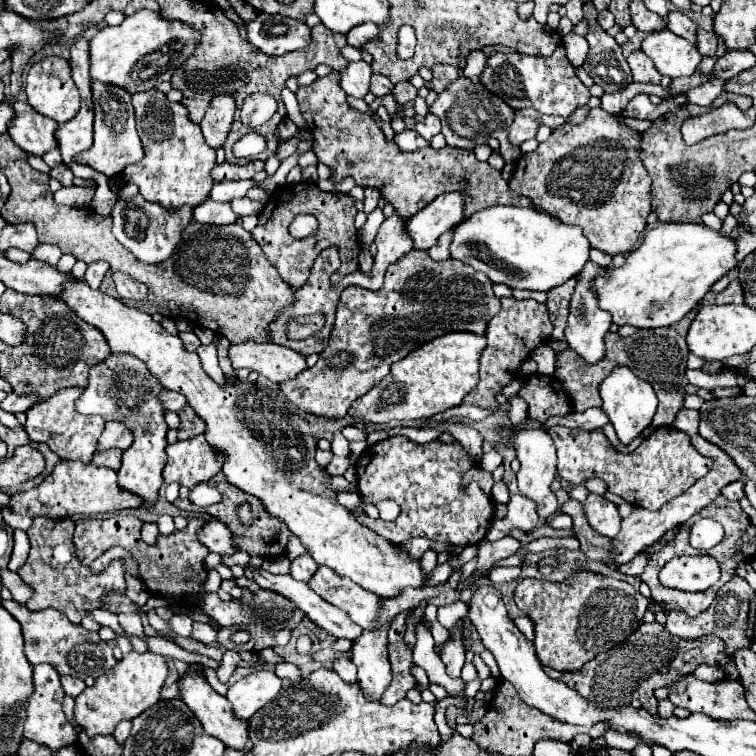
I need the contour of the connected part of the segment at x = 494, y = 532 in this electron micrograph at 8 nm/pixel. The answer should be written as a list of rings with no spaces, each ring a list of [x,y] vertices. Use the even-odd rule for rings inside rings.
[[[511,495],[507,503],[509,511],[503,519],[491,519],[491,527],[487,531],[487,539],[497,541],[501,537],[509,537],[511,531],[531,533],[537,527],[537,513],[535,503],[523,495]]]

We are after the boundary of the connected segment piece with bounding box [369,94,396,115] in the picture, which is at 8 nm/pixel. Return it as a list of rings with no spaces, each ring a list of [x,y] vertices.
[[[391,94],[385,95],[384,97],[377,97],[369,104],[369,108],[371,111],[375,112],[380,105],[385,106],[389,115],[392,115],[396,110],[396,100]]]

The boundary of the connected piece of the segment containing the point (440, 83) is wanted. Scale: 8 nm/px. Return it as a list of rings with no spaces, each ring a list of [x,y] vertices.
[[[435,65],[433,69],[433,81],[431,81],[431,89],[433,91],[445,91],[449,83],[453,83],[455,79],[459,79],[461,69],[459,67],[451,67],[451,65]]]

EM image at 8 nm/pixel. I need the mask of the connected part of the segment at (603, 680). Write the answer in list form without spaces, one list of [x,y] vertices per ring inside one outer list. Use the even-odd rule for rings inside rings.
[[[643,623],[627,641],[619,643],[607,653],[599,653],[579,671],[559,673],[551,667],[543,667],[543,671],[553,679],[571,685],[579,695],[591,699],[591,703],[599,703],[599,707],[621,707],[623,703],[629,705],[631,699],[637,697],[645,711],[651,711],[651,715],[659,715],[657,699],[653,693],[655,689],[675,683],[679,677],[693,673],[703,663],[723,669],[731,661],[733,659],[729,655],[723,655],[723,641],[715,635],[699,639],[679,639],[677,635],[667,635],[661,623]],[[647,679],[655,679],[655,683],[645,685]]]

